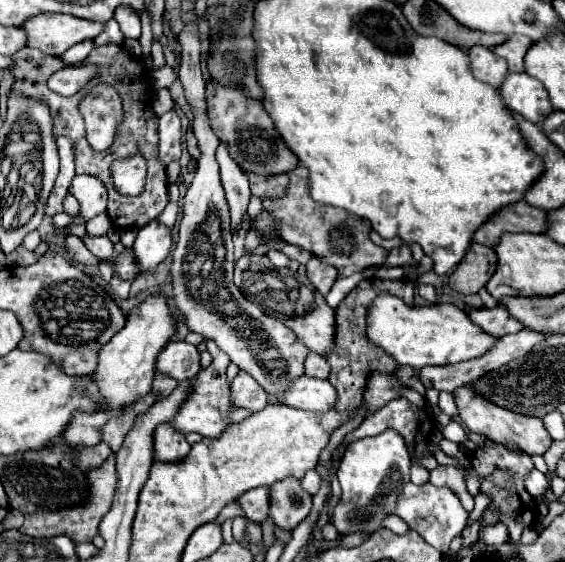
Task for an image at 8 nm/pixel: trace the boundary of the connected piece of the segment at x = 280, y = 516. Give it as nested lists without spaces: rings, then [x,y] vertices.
[[[287,477],[269,487],[269,517],[283,529],[295,529],[311,511],[313,495],[301,487],[301,479]]]

